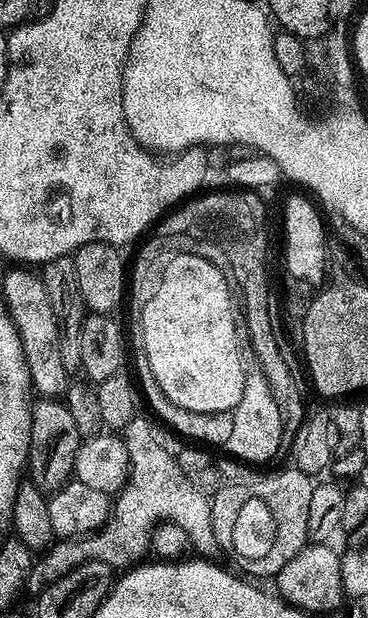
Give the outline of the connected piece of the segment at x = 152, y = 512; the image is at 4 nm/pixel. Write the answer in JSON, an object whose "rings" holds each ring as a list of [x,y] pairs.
{"rings":[[[137,414],[122,429],[122,439],[128,451],[128,478],[124,481],[124,487],[115,493],[108,523],[86,536],[57,539],[30,570],[26,585],[29,597],[39,596],[46,586],[58,582],[58,578],[70,574],[70,570],[79,564],[102,562],[113,570],[124,570],[143,561],[147,557],[144,555],[150,552],[152,530],[162,520],[178,522],[178,526],[182,526],[191,538],[192,548],[200,551],[197,553],[201,557],[211,557],[211,552],[217,551],[209,497],[198,491],[186,474],[182,474],[176,456],[156,441],[152,424],[144,414]]]}

